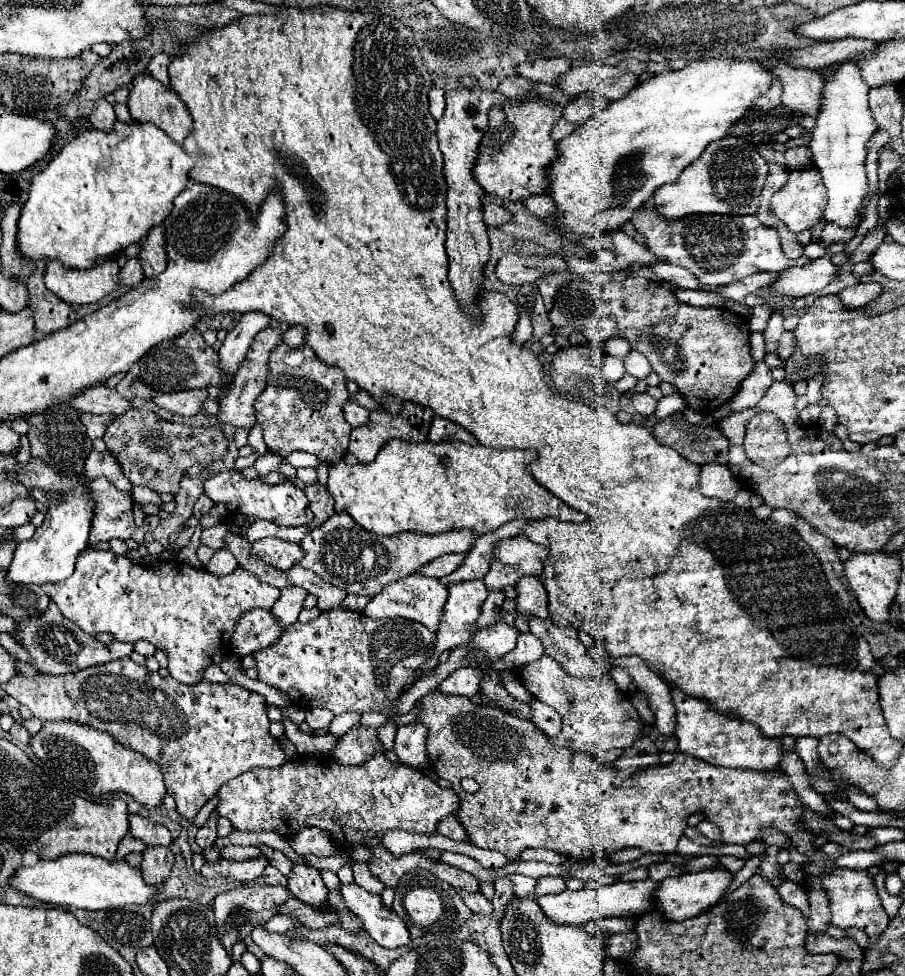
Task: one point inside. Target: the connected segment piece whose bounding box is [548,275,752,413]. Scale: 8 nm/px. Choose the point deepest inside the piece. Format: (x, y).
(704, 351)

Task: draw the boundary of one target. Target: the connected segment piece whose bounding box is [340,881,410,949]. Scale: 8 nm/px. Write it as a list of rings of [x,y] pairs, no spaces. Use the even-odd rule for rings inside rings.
[[[358,883],[340,885],[346,907],[362,921],[362,927],[372,939],[388,949],[396,949],[410,943],[410,931],[406,923],[396,915],[392,907],[382,903],[380,895],[368,893]]]

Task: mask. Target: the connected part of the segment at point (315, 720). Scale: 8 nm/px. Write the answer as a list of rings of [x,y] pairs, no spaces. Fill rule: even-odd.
[[[310,709],[310,711],[306,713],[306,723],[308,723],[314,731],[318,731],[318,729],[328,727],[330,721],[332,721],[332,717],[334,717],[334,715],[330,715],[330,711],[326,711],[326,709]]]

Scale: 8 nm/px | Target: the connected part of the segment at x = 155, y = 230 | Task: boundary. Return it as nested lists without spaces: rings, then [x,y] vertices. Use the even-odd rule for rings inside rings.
[[[156,225],[148,231],[148,235],[138,243],[140,253],[138,259],[142,263],[144,275],[158,275],[166,269],[166,249],[164,249],[164,227]]]

